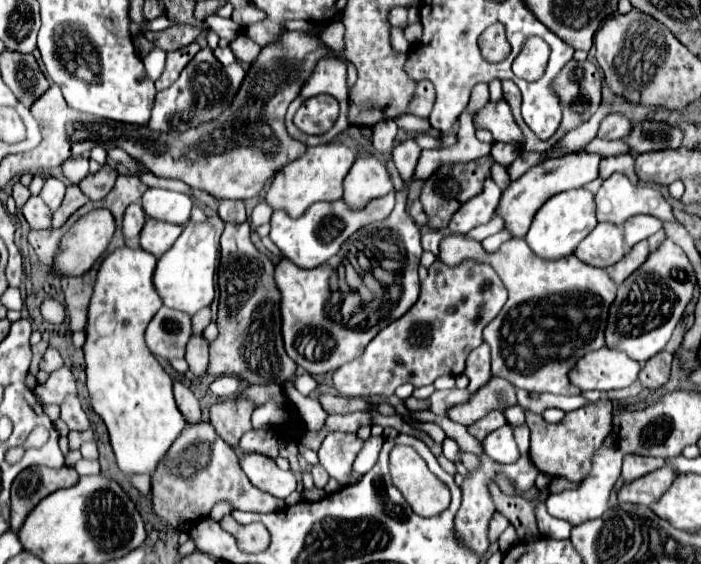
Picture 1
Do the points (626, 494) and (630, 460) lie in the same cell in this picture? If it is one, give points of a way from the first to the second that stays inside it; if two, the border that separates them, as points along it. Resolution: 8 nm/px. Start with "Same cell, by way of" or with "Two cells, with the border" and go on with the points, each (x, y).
Two cells, with the border (625, 482), (637, 480), (639, 477), (644, 477), (647, 473), (652, 473), (668, 464)

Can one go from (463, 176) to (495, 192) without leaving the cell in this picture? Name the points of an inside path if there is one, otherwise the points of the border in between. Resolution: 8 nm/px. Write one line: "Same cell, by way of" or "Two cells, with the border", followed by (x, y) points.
Two cells, with the border (453, 215), (457, 212), (457, 209), (461, 208), (461, 205), (465, 204), (465, 201), (469, 201), (471, 197), (482, 193), (485, 180), (491, 176)

